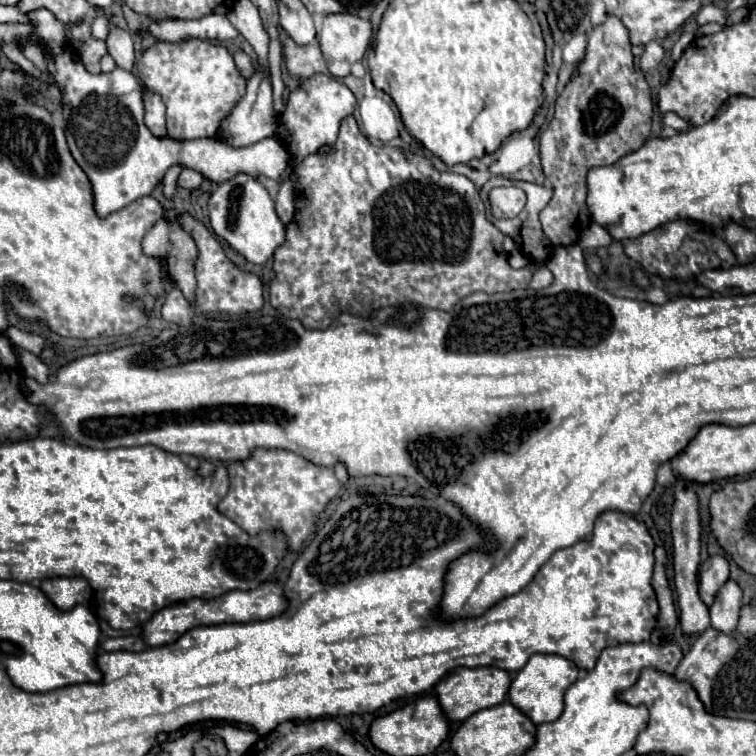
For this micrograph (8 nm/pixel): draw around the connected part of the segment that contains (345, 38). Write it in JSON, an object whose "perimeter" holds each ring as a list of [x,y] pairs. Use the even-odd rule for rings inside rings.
{"perimeter":[[[345,13],[327,15],[319,31],[319,45],[333,77],[345,77],[351,65],[361,61],[371,37],[371,23],[367,19]]]}

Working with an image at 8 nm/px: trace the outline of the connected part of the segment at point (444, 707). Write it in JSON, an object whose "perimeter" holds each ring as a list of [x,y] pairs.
{"perimeter":[[[457,667],[449,675],[445,675],[437,687],[437,701],[441,705],[441,711],[449,721],[463,721],[469,715],[477,713],[479,709],[487,709],[493,705],[499,705],[507,699],[511,677],[507,671],[499,667],[477,667],[477,669],[467,669],[467,667]]]}

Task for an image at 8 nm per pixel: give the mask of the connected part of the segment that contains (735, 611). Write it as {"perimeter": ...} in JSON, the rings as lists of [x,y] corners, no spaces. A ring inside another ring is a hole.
{"perimeter":[[[727,579],[727,583],[715,593],[715,601],[709,607],[711,627],[715,627],[723,633],[733,633],[737,619],[739,619],[741,597],[743,597],[743,591],[741,591],[739,583],[733,579]]]}

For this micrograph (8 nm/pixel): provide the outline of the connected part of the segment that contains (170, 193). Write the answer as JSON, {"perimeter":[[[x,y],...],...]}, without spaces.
{"perimeter":[[[173,165],[173,167],[165,173],[165,177],[163,177],[163,193],[165,193],[165,197],[167,197],[167,199],[173,199],[173,197],[175,197],[179,171],[181,171],[181,167],[179,167],[179,165]]]}

